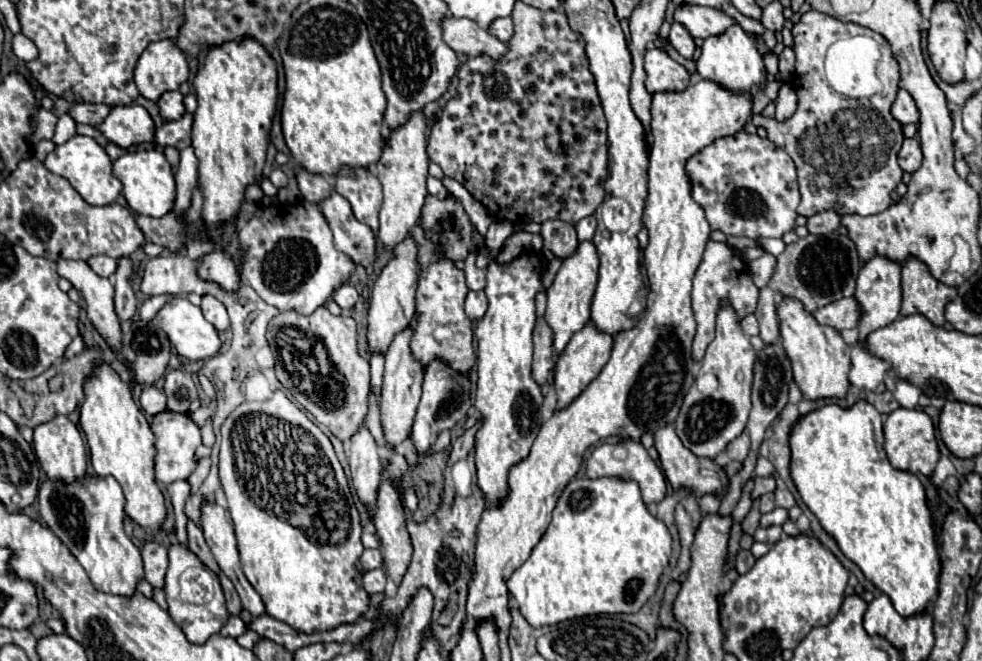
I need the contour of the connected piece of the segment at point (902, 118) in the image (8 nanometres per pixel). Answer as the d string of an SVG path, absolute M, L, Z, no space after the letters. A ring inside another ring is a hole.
M906 89L898 91L898 97L896 97L894 105L892 105L892 115L902 125L906 125L906 123L918 123L918 107L916 107L912 95Z

